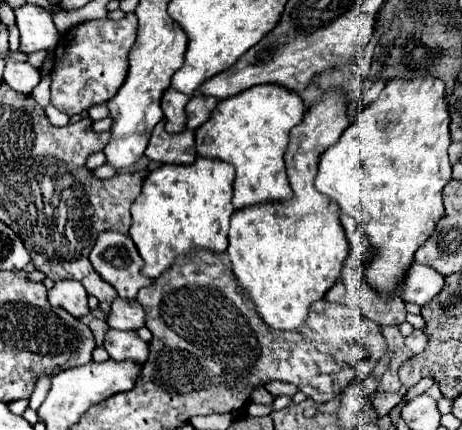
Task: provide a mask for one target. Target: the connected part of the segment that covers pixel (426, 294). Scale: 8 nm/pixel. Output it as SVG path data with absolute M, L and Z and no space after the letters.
M414 262L404 282L402 300L424 306L430 300L434 300L434 296L440 294L442 288L444 288L444 278L438 272L432 272L432 268L424 268L424 264Z

